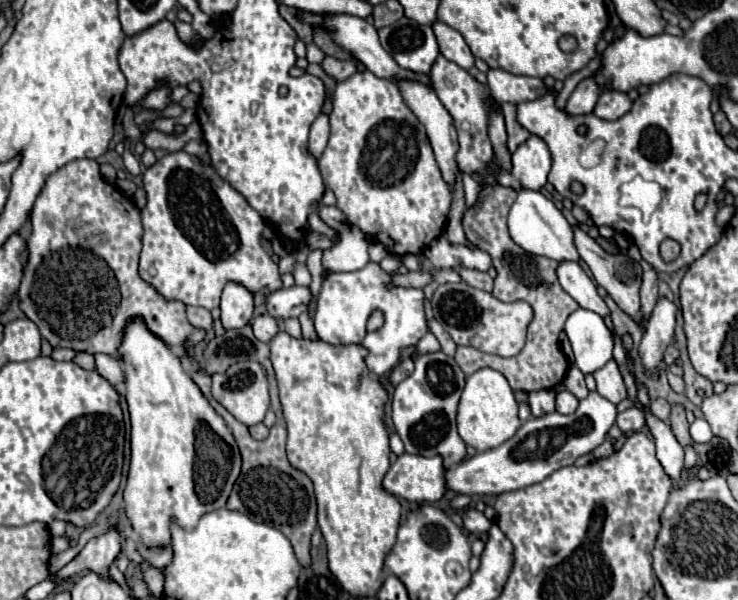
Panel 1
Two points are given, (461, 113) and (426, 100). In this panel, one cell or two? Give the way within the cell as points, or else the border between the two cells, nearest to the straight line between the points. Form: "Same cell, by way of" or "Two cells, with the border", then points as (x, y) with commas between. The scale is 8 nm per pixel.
Two cells, with the border (433, 90), (454, 120), (459, 141), (456, 159), (462, 174)

